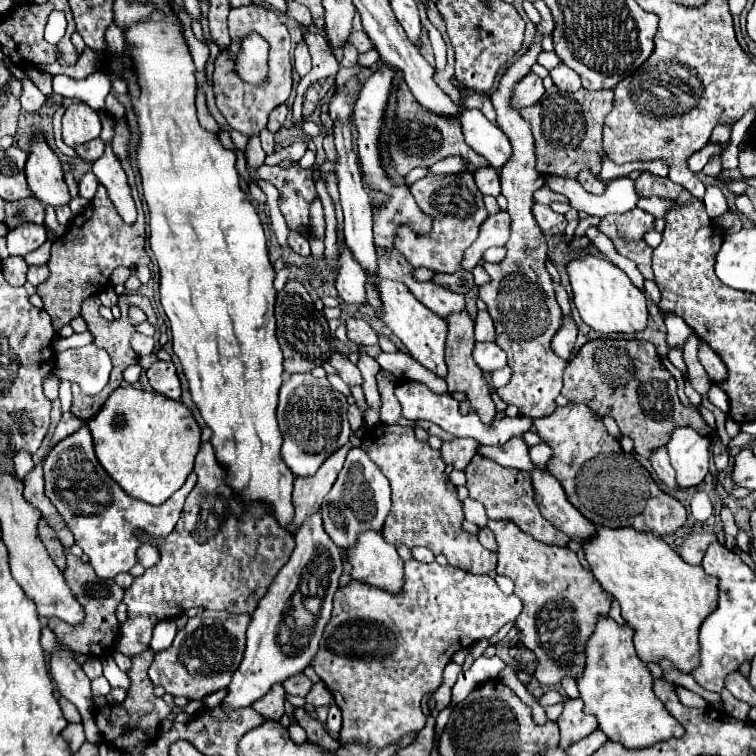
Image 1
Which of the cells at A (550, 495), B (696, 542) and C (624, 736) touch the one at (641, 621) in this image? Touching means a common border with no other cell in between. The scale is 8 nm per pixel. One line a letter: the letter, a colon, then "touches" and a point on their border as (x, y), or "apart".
A: touches (592, 536)
B: touches (684, 560)
C: touches (634, 644)

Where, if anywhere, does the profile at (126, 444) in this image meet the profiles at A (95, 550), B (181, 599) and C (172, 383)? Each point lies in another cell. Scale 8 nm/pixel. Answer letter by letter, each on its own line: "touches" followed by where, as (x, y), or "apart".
A: touches (119, 485)
B: touches (194, 457)
C: touches (165, 395)

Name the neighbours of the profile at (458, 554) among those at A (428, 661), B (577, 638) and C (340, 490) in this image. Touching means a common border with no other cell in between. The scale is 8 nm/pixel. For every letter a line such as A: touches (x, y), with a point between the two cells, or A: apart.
A: touches (467, 571)
B: touches (497, 560)
C: touches (388, 483)

